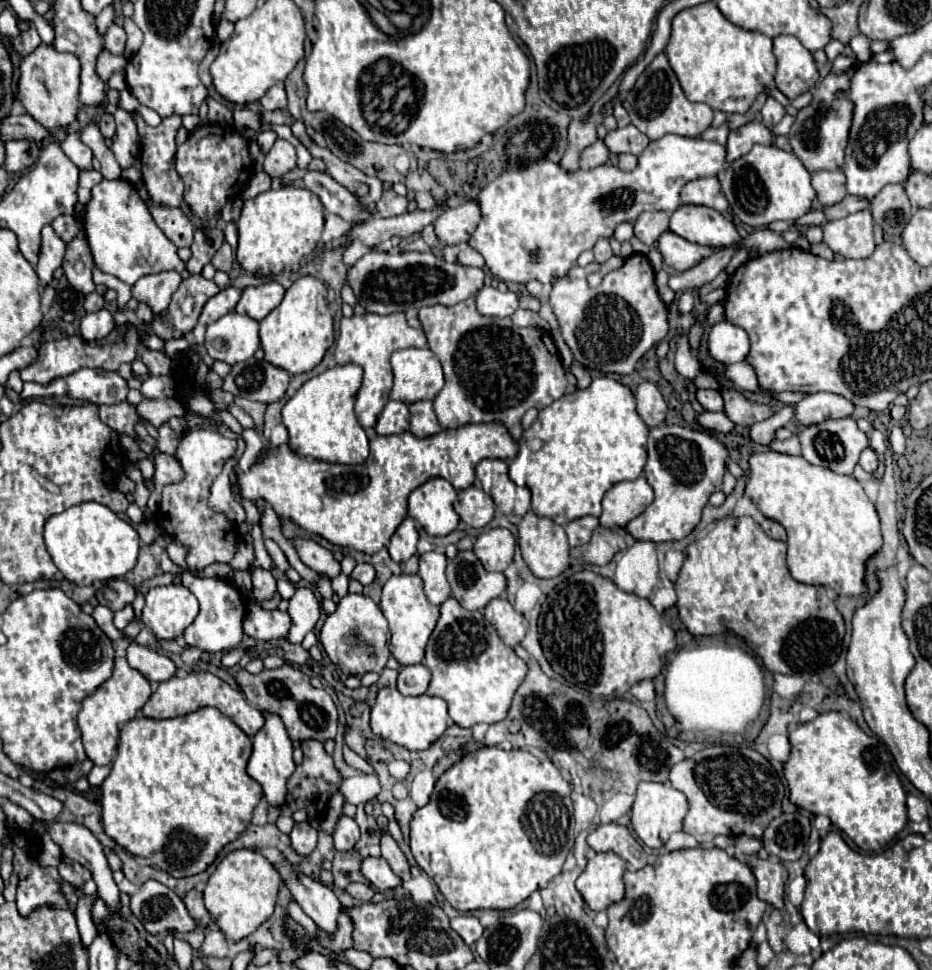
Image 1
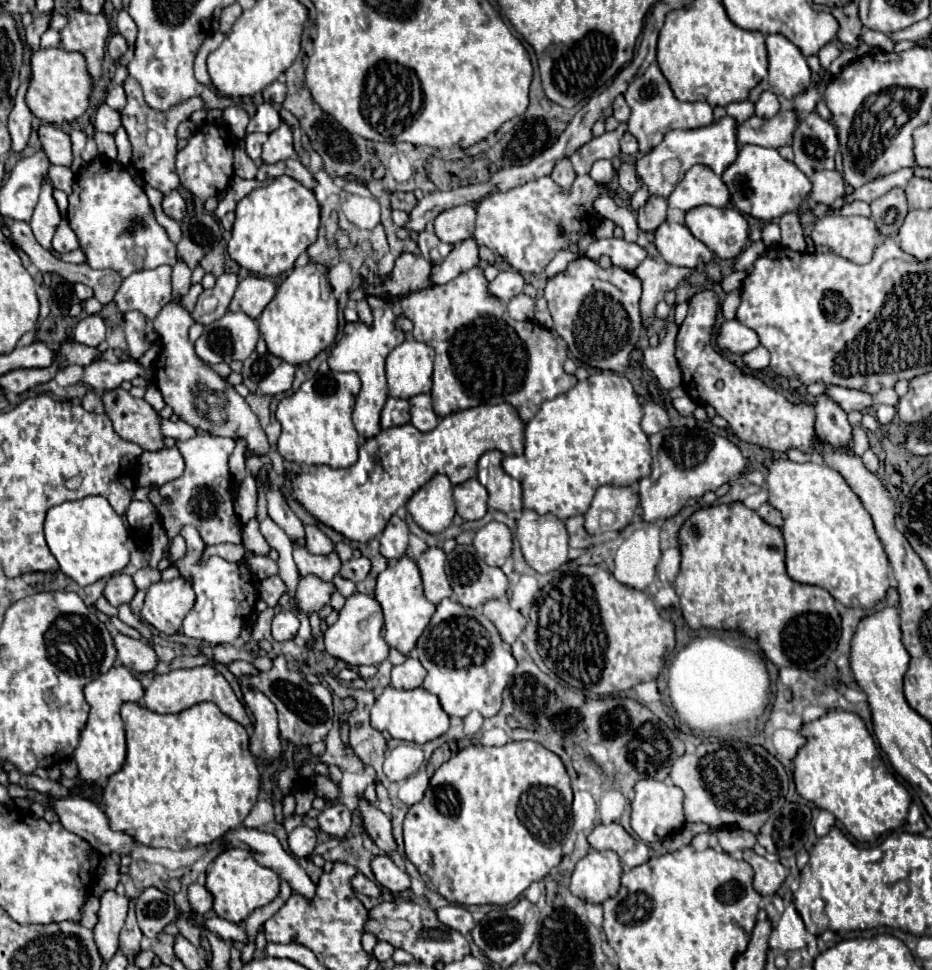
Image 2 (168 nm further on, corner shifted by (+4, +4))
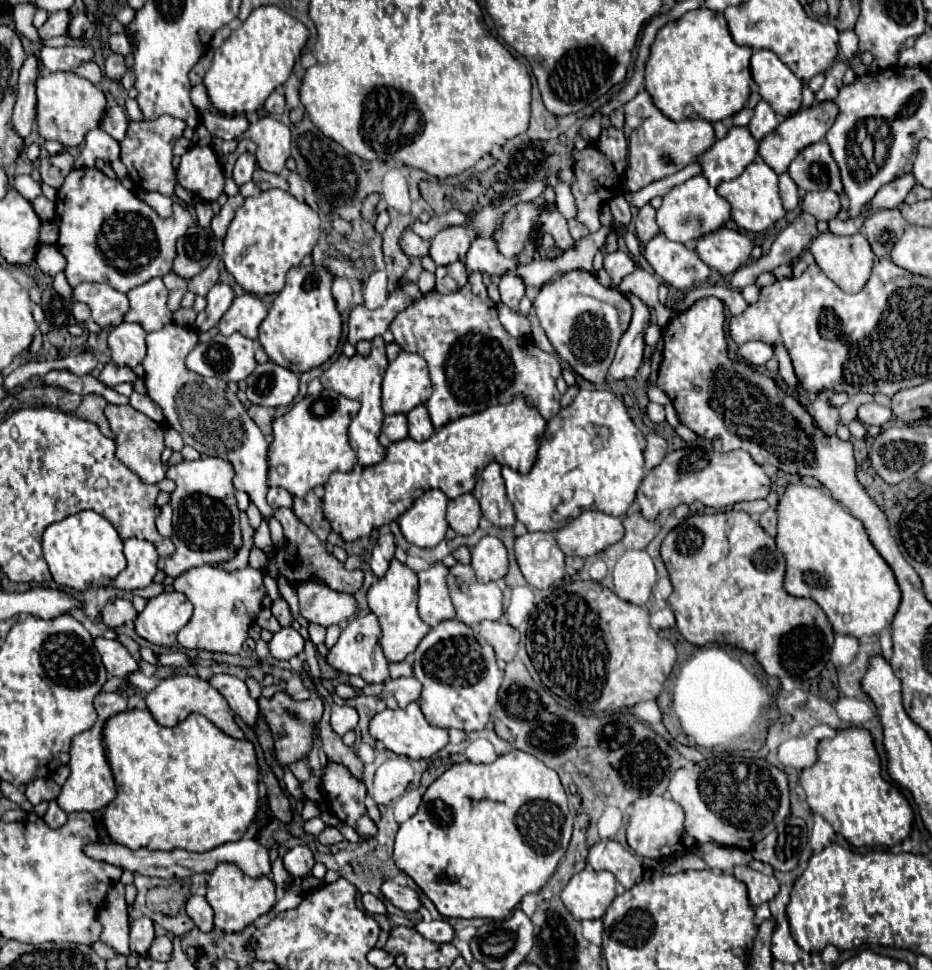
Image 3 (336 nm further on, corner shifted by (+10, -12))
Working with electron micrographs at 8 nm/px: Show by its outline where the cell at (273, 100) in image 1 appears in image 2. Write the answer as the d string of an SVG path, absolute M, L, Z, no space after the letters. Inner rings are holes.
M276 80L276 82L272 82L270 86L266 86L266 88L264 88L262 96L264 96L264 102L268 102L268 104L272 104L272 106L280 108L280 106L282 106L282 102L284 102L284 98L286 98L286 84Z

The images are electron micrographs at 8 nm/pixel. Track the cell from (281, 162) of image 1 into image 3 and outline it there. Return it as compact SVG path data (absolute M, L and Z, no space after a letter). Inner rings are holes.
M264 116L256 124L260 132L250 136L256 142L256 158L262 170L280 174L290 156L290 128L272 116Z

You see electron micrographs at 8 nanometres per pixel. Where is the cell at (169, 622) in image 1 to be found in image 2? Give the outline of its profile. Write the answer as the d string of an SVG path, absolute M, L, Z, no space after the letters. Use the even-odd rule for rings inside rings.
M176 578L176 580L170 580L170 582L160 580L160 582L156 582L156 584L152 584L148 588L140 618L144 622L152 624L162 634L176 634L180 630L180 626L182 626L184 616L190 612L192 606L194 606L194 590L184 578Z

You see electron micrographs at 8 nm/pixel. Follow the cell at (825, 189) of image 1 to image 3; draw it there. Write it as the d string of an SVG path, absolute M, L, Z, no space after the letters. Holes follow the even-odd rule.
M832 190L808 192L802 200L802 212L812 214L816 220L832 220L840 212L840 198Z

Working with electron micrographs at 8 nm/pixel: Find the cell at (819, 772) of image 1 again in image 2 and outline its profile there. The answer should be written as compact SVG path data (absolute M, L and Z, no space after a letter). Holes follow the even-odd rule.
M828 710L822 718L802 724L800 734L806 738L806 744L792 760L792 776L796 792L804 800L834 814L858 842L876 842L882 834L906 822L910 806L908 790L886 768L874 738L858 714Z

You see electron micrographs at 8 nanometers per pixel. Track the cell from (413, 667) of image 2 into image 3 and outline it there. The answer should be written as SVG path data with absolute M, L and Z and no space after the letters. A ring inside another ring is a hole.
M398 678L386 680L380 698L388 708L406 708L410 702L418 700L422 692L422 684L416 678Z

